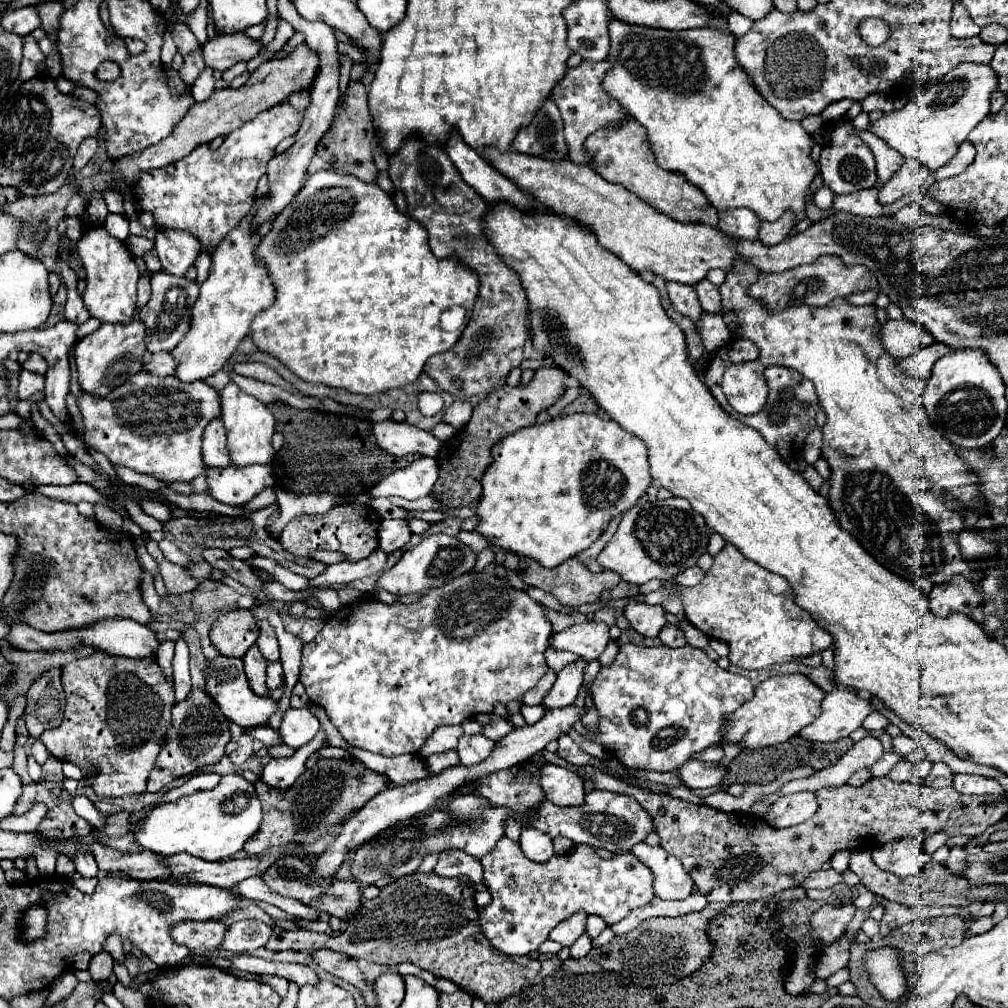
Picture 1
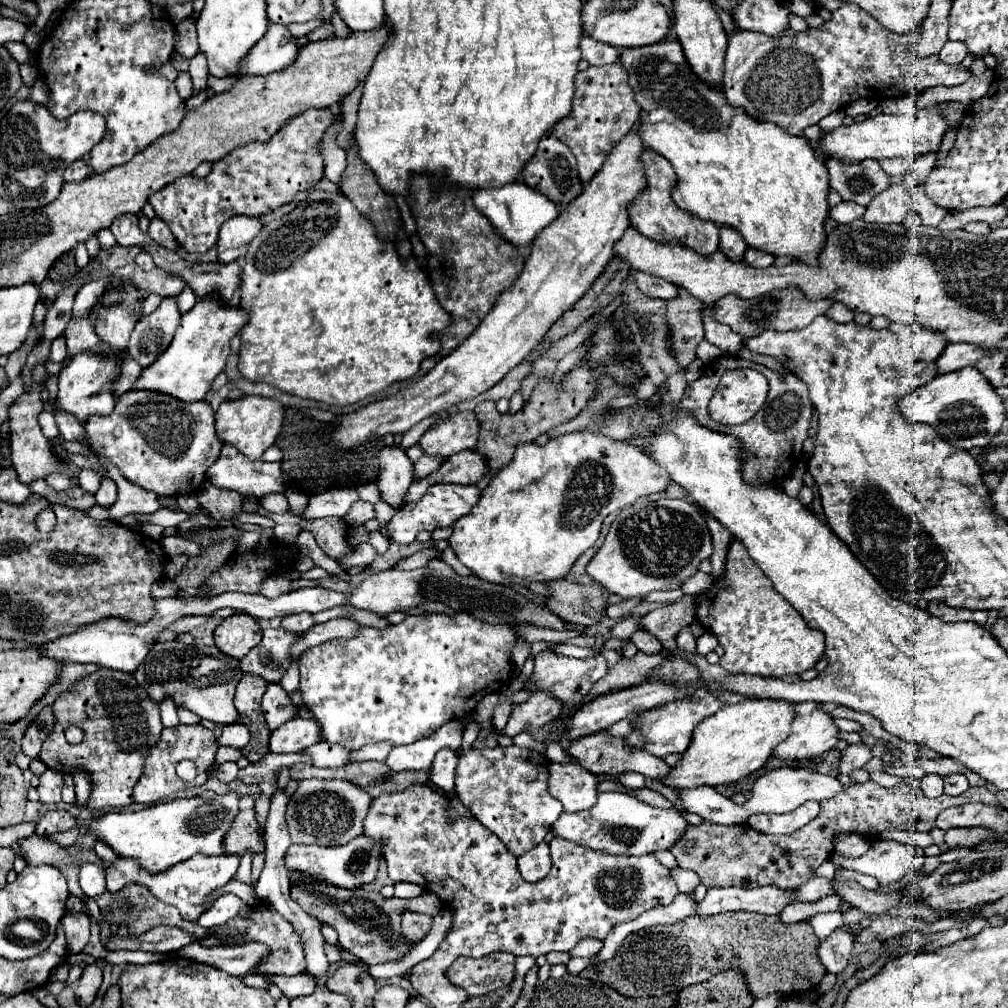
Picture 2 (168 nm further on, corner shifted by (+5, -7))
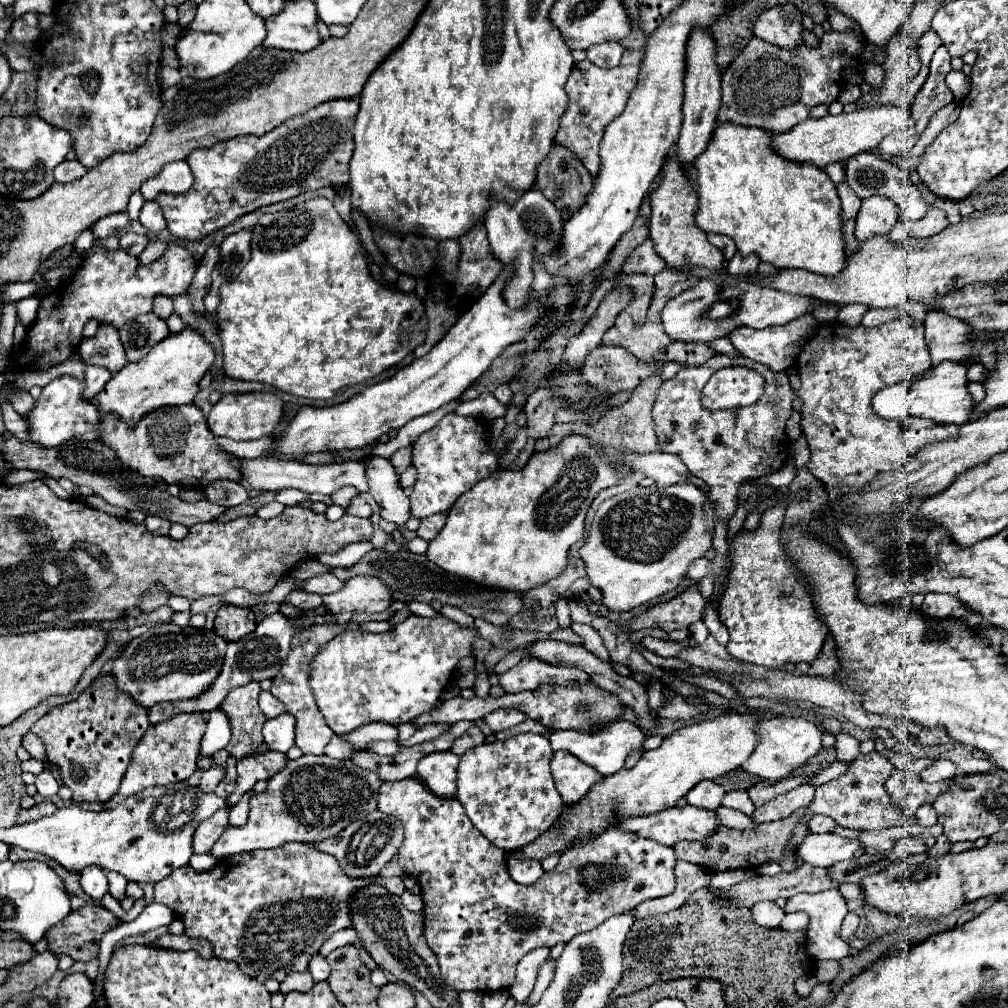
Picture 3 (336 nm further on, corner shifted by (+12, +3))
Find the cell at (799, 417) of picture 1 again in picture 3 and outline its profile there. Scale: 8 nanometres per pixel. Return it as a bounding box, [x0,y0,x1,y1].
[653,354,795,602]

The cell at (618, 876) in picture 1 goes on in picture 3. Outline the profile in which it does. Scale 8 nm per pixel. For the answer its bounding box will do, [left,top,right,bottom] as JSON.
[377,778,677,992]

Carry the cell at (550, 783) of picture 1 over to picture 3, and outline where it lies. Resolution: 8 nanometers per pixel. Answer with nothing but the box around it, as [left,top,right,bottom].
[551,750,603,804]

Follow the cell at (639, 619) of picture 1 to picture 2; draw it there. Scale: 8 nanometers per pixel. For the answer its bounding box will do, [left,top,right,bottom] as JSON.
[630,630,662,654]

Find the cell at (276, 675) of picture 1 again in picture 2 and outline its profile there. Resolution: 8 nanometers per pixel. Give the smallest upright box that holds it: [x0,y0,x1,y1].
[262,684,296,730]

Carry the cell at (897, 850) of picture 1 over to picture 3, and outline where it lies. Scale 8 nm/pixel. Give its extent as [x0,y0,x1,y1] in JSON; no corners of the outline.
[797,834,863,868]

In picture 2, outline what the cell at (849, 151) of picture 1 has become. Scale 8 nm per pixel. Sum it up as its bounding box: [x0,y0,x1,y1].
[826,158,894,206]

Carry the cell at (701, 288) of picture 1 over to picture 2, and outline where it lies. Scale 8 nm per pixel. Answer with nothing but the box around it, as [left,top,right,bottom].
[702,310,746,358]

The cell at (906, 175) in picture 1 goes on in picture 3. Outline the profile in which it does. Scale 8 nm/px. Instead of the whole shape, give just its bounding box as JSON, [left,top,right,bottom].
[855,196,899,240]

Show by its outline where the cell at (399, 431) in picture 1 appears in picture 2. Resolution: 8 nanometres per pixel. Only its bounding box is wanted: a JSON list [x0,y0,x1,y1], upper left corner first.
[376,446,414,508]

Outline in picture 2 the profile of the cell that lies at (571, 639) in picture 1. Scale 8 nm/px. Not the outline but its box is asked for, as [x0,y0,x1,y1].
[526,652,608,704]

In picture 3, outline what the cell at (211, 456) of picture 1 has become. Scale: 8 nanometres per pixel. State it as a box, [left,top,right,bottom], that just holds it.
[237,458,367,494]

